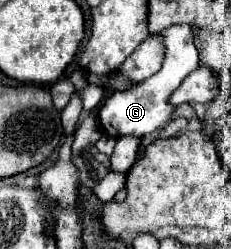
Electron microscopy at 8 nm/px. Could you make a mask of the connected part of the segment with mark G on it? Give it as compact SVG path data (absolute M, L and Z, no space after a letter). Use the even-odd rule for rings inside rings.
M171 25L159 31L159 35L165 47L161 71L127 91L115 91L99 109L99 121L103 129L113 137L123 137L123 135L145 137L157 129L163 129L169 123L169 115L173 113L173 107L167 103L169 95L183 83L183 79L189 73L193 73L199 67L199 55L193 43L193 29L189 25Z

